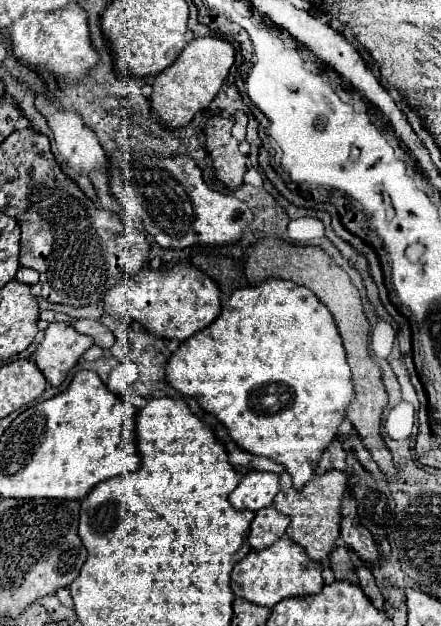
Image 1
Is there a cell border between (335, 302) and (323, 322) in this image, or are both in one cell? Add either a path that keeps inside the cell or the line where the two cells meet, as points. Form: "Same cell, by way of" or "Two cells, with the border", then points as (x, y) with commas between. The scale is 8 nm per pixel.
Two cells, with the border (285, 280), (292, 280), (292, 282), (311, 290), (318, 297), (318, 300), (330, 310), (338, 330), (341, 331), (347, 361), (351, 370)

